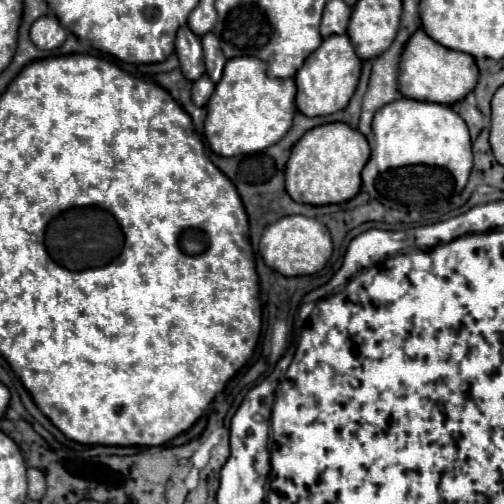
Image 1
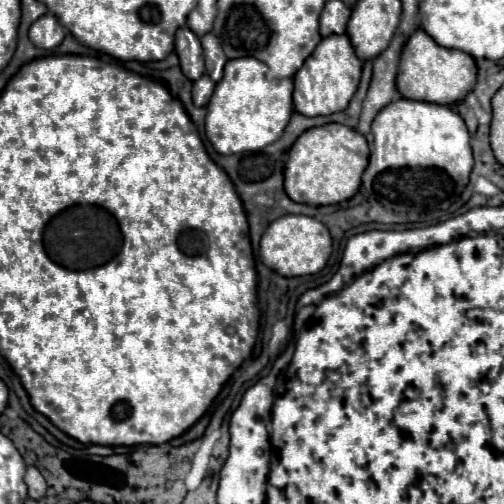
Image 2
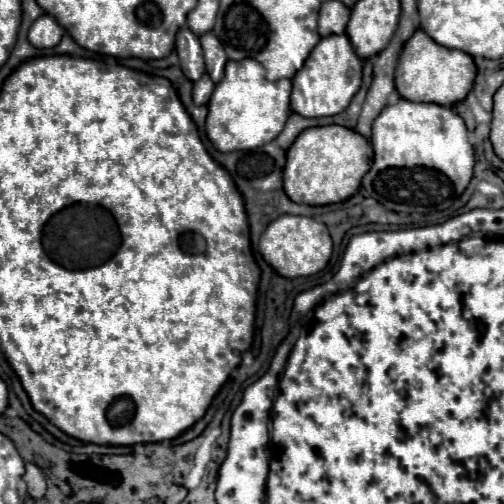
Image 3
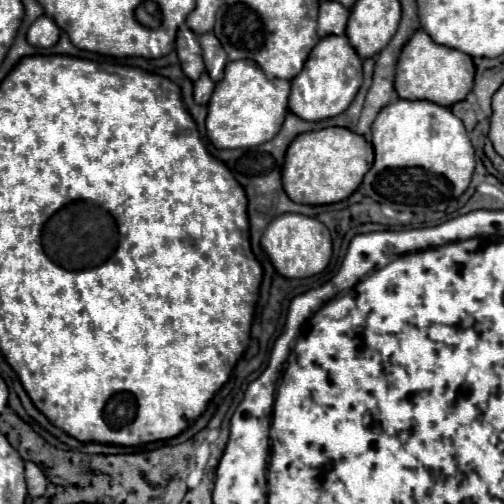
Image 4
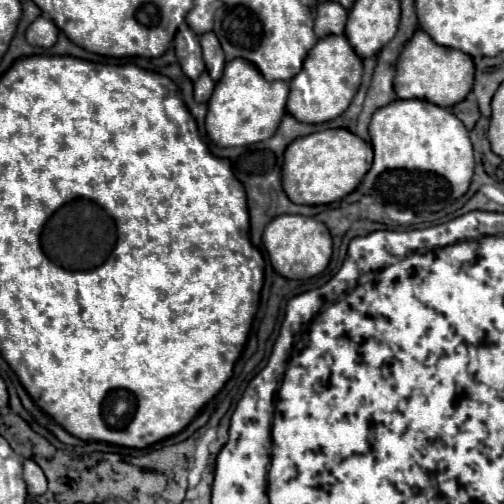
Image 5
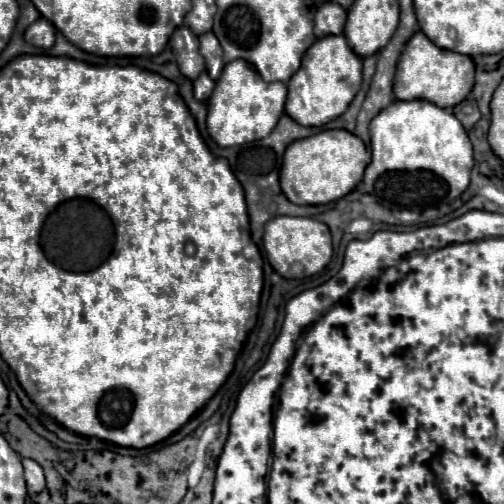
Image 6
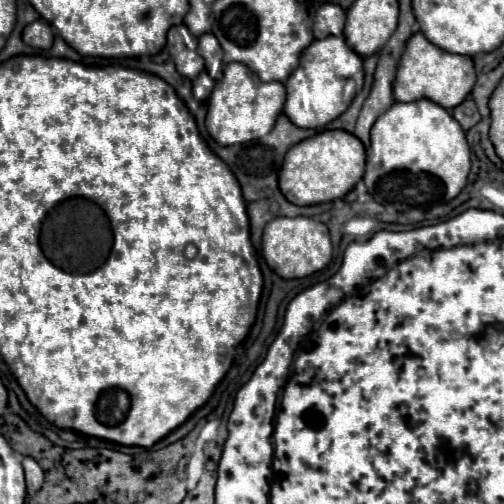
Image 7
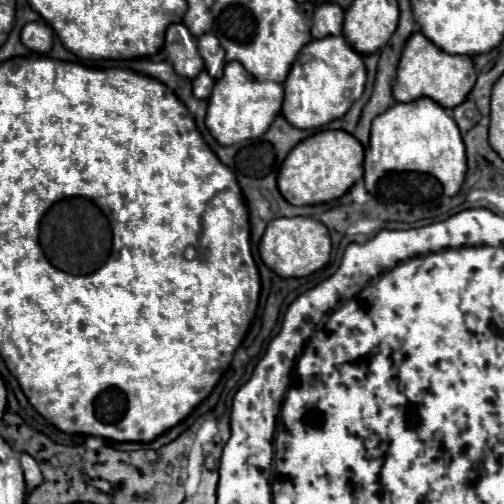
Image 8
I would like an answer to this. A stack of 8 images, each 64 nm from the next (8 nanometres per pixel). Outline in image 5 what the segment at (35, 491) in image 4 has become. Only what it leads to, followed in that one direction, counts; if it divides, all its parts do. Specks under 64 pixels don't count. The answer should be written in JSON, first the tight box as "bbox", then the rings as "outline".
{"bbox":[24,460,46,496],"outline":[[[24,460],[24,480],[30,496],[40,496],[46,492],[46,476],[34,460]]]}

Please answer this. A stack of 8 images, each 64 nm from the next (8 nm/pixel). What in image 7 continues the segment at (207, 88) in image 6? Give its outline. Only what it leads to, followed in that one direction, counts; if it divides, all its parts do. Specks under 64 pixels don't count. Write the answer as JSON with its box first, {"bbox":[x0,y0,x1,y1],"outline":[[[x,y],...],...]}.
{"bbox":[192,72,214,102],"outline":[[[200,72],[200,76],[194,80],[194,88],[192,88],[194,98],[204,102],[204,100],[210,96],[212,88],[214,88],[214,80],[212,80],[212,78],[210,78],[206,72]]]}

